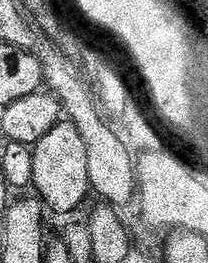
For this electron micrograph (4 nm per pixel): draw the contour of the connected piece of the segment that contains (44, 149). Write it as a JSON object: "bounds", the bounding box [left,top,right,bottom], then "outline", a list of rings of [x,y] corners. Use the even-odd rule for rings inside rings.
{"bounds":[31,119,91,212],"outline":[[[62,119],[39,138],[37,144],[32,145],[35,158],[35,178],[31,185],[32,191],[39,197],[46,209],[57,212],[73,212],[88,196],[91,196],[89,175],[87,174],[87,145],[79,135],[77,127]]]}

